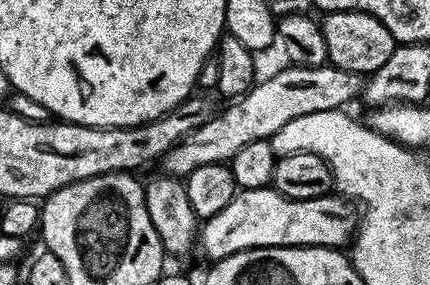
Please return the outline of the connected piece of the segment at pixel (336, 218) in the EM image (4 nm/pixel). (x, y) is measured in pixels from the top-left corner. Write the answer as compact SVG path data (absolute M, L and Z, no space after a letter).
M273 186L260 189L239 190L238 194L216 213L216 217L205 220L196 236L197 246L202 246L204 254L210 261L228 257L232 253L240 253L257 247L332 247L342 249L355 238L356 228L360 222L359 216L354 215L355 204L331 193L315 199L289 199L275 191Z

